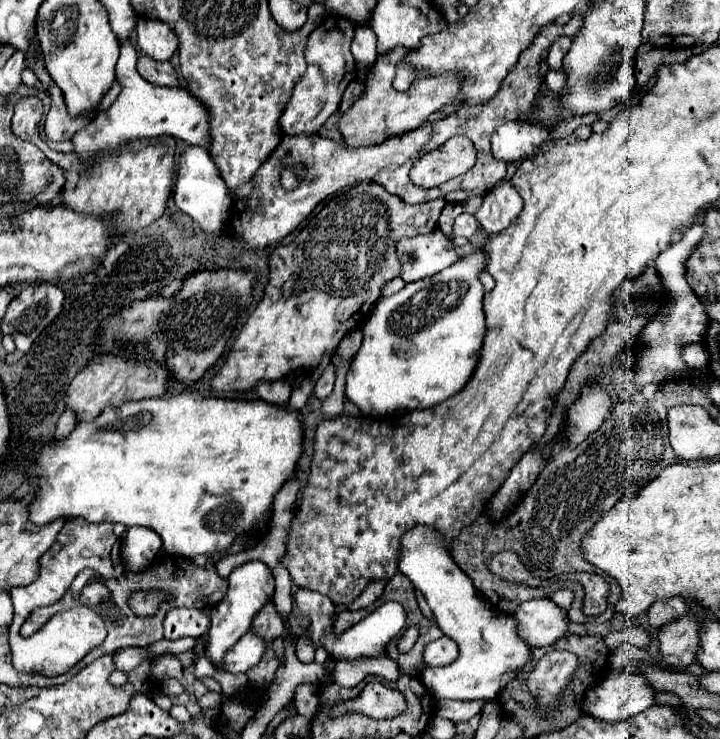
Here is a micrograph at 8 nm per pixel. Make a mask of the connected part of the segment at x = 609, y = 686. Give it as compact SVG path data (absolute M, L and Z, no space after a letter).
M612 670L606 674L606 678L592 686L586 694L586 702L584 702L584 710L600 720L606 722L620 722L620 720L628 720L632 716L636 716L638 712L644 712L646 708L656 704L656 690L650 686L650 682L646 682L644 674L628 674L628 672L618 672Z

